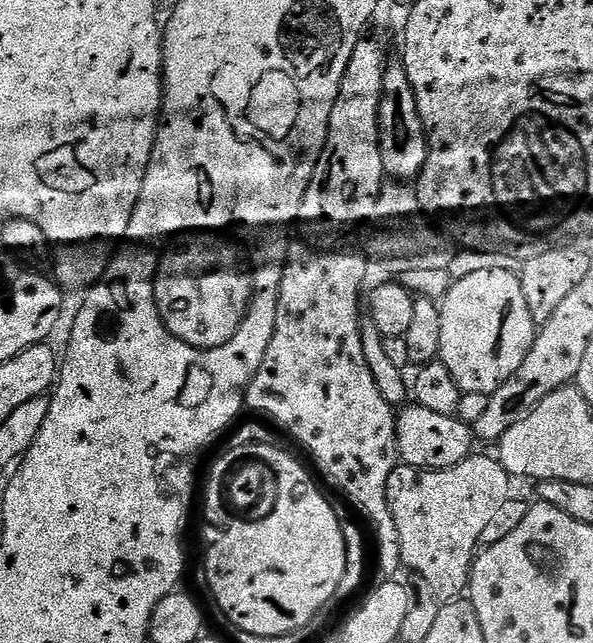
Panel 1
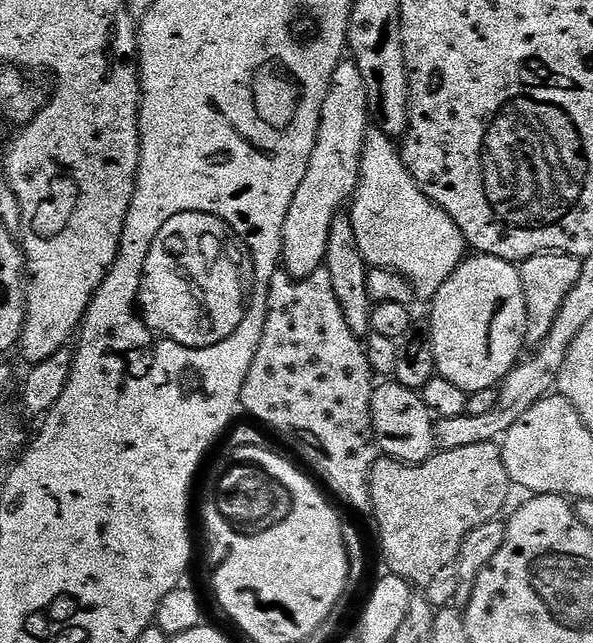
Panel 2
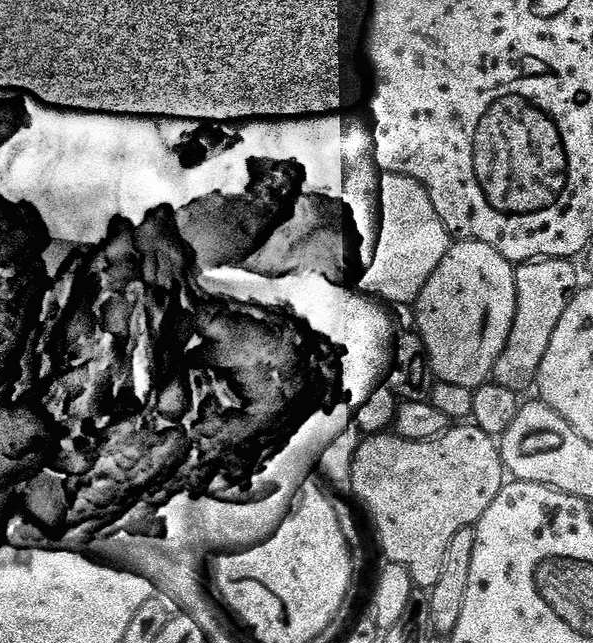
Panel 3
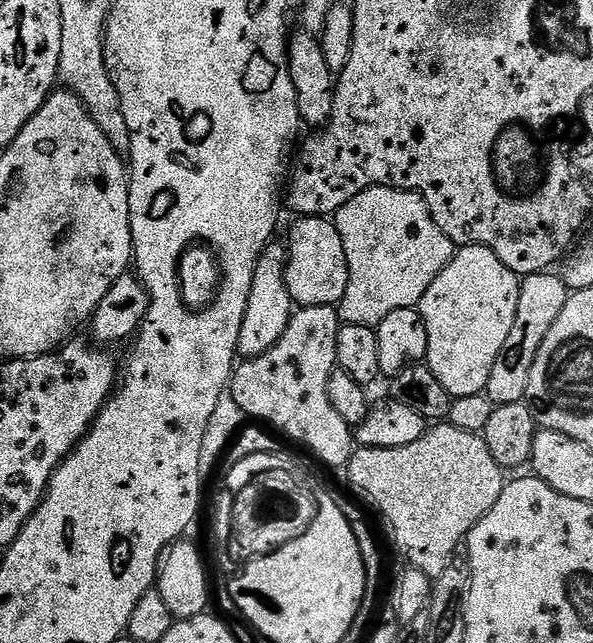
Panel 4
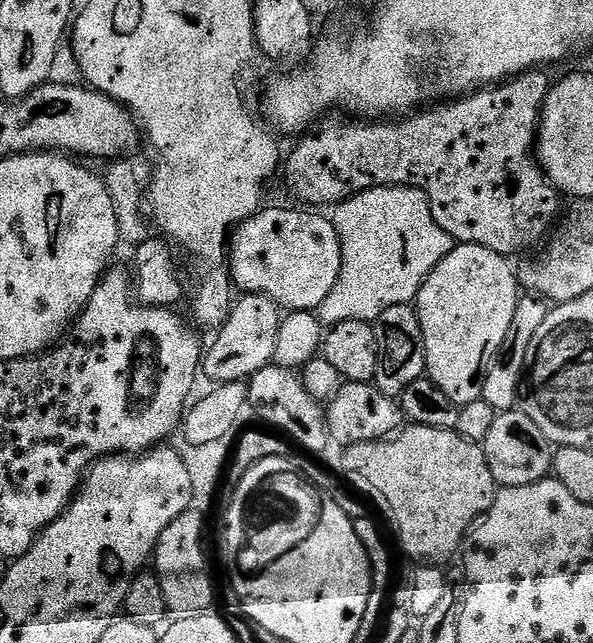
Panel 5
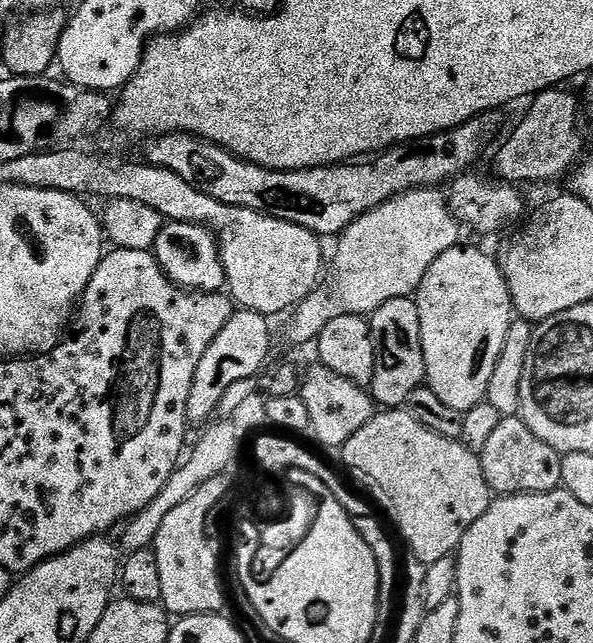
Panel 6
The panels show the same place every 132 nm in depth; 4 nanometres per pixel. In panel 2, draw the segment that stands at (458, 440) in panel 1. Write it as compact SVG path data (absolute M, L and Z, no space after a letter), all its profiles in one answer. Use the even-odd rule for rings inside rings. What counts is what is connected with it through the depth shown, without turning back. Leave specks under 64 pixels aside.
M395 382L377 383L372 390L370 418L376 447L385 457L401 460L403 464L421 464L436 455L436 420L417 389Z

